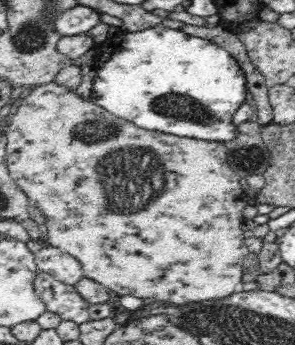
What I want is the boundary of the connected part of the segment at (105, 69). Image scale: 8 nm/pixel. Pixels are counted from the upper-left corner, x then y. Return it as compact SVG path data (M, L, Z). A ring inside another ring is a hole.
M162 24L156 25L146 30L139 30L138 32L128 32L125 30L117 31L109 34L107 39L101 44L95 46L95 77L93 80L93 87L91 90L92 101L99 107L105 108L108 112L116 114L118 118L124 118L128 122L132 122L140 128L146 128L146 130L158 130L158 132L168 132L168 134L180 134L181 138L215 141L218 143L226 143L233 140L236 137L236 127L232 125L232 116L246 102L246 77L244 71L238 65L238 62L228 51L220 47L220 45L205 40L204 38L190 36L182 31L182 29L168 28Z

